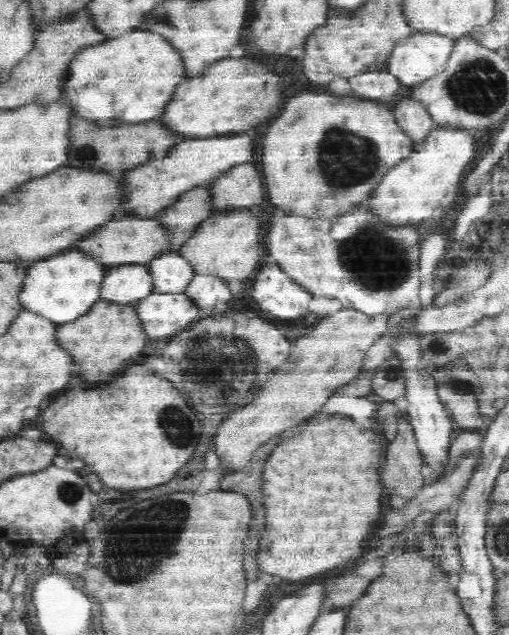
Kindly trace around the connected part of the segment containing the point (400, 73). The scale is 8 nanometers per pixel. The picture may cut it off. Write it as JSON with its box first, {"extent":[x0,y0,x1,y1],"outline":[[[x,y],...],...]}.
{"extent":[385,31,454,87],"outline":[[[415,31],[395,45],[385,68],[402,87],[421,84],[443,71],[454,42],[448,35]]]}

